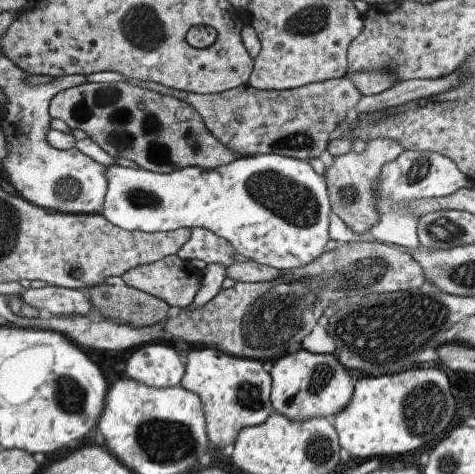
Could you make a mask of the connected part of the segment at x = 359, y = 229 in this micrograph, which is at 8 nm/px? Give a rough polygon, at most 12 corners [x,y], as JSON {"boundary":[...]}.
{"boundary":[[393,139],[364,142],[325,168],[332,213],[356,233],[379,219],[380,168],[405,154]]}

